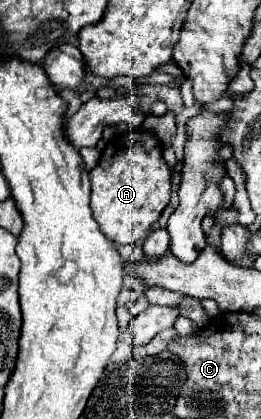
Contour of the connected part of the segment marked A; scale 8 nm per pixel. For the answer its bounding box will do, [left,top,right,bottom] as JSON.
[90,129,170,245]

